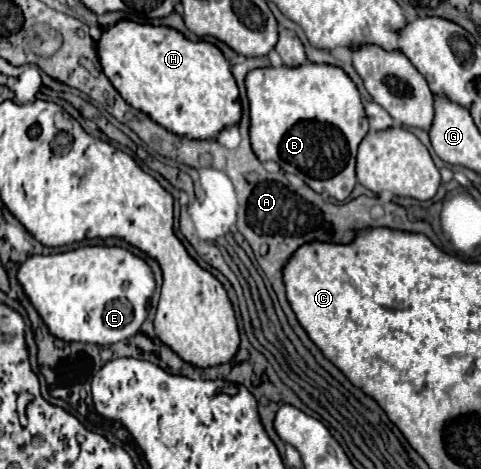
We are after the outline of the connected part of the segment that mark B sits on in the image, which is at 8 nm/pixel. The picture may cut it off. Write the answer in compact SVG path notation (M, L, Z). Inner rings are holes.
M304 63L296 69L290 67L262 67L250 71L246 77L246 93L250 101L250 141L260 161L274 161L286 173L298 175L308 187L320 195L344 201L356 185L356 151L368 133L368 119L364 103L354 81L340 67L316 67Z

